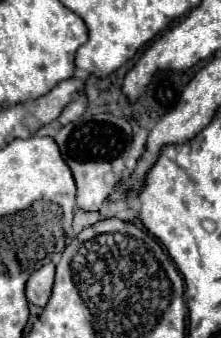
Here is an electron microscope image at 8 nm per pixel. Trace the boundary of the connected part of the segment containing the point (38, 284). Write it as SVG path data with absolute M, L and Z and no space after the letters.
M48 263L34 271L26 283L26 297L38 307L46 307L54 287L54 263Z

